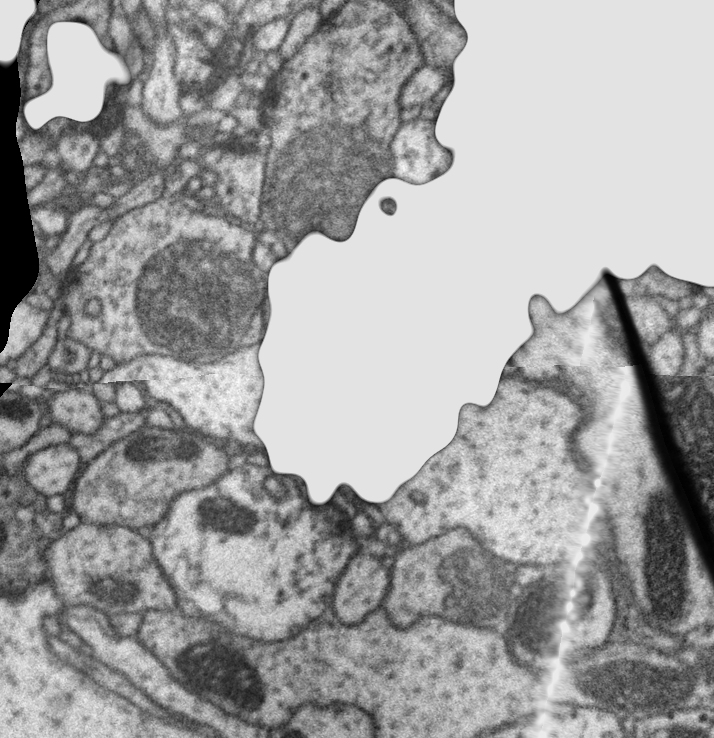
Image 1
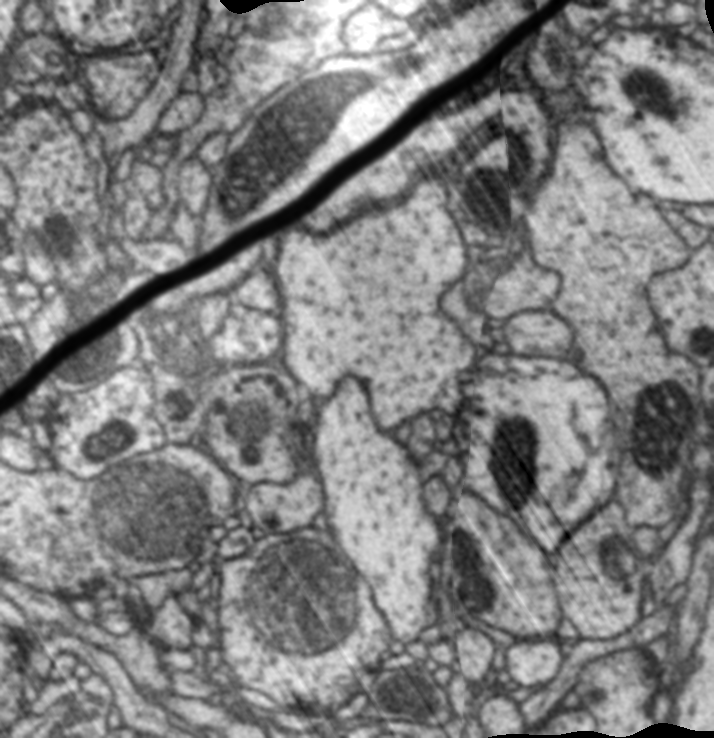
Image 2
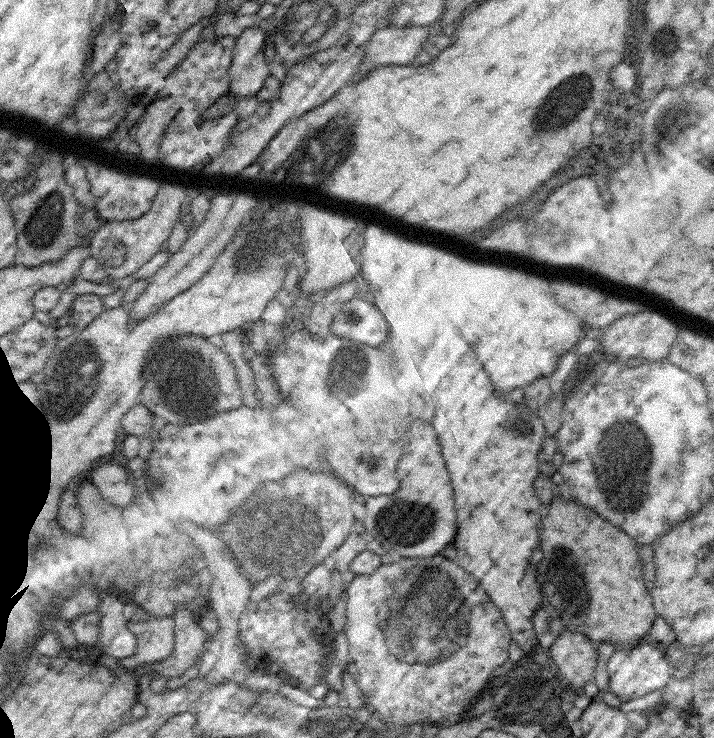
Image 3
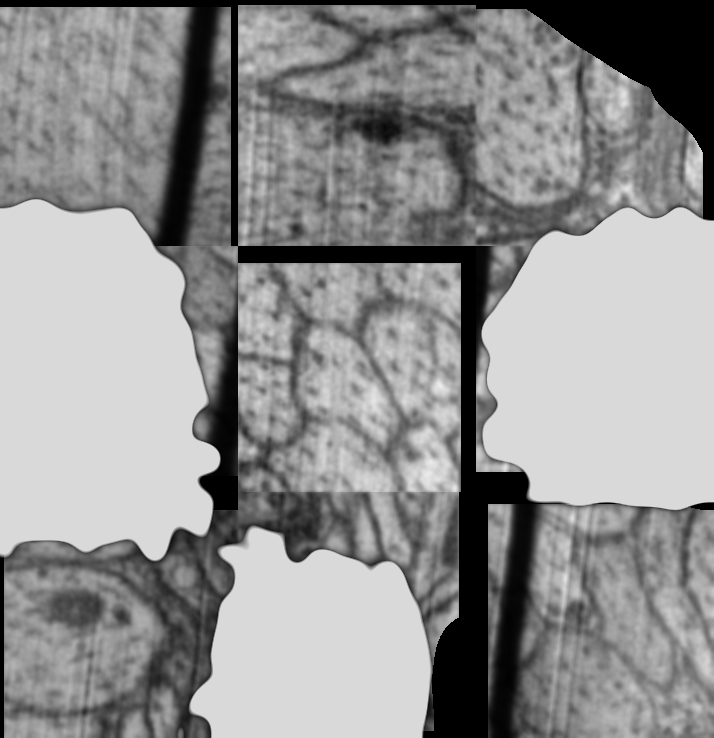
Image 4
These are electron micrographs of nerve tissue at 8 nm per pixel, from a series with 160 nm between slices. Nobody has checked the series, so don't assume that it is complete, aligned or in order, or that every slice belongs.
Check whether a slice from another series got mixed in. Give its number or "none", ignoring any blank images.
4

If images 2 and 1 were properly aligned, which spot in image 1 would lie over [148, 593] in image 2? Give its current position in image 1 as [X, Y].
[246, 159]

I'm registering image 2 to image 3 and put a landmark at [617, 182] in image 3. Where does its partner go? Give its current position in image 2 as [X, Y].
[554, 99]

